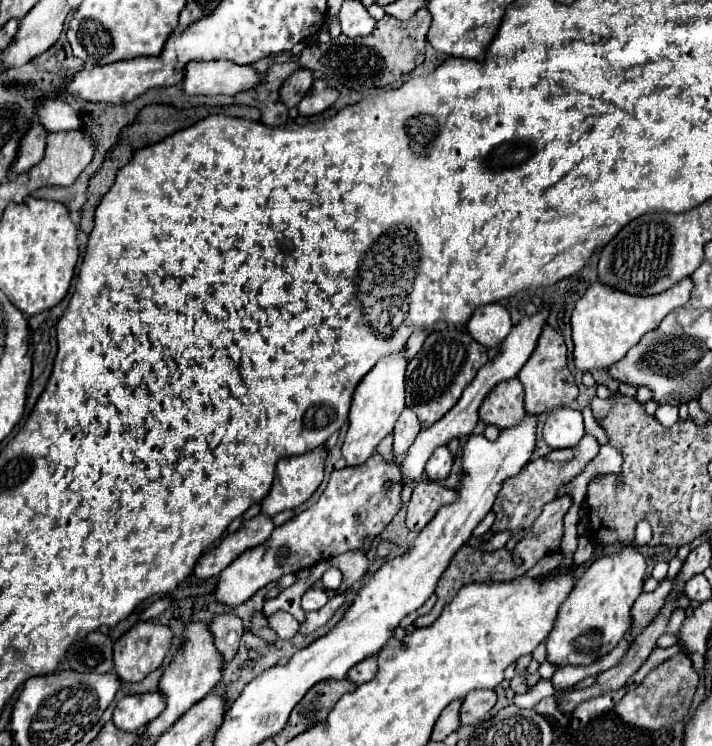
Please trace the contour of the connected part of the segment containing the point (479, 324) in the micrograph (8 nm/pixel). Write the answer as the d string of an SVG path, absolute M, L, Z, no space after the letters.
M492 303L488 307L478 307L466 323L468 333L484 347L496 347L502 343L512 329L510 313L506 307Z

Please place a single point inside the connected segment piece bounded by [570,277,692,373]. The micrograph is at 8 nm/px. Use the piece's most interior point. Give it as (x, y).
(606, 322)

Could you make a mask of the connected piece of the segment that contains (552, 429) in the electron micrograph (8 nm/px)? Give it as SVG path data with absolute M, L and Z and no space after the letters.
M572 407L554 409L542 429L542 437L550 449L572 447L580 441L580 435L584 435L582 413Z

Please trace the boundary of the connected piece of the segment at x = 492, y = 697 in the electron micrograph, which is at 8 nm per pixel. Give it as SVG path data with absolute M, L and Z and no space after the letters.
M476 689L464 697L460 719L462 725L476 725L484 719L484 715L496 705L496 691L492 689Z

